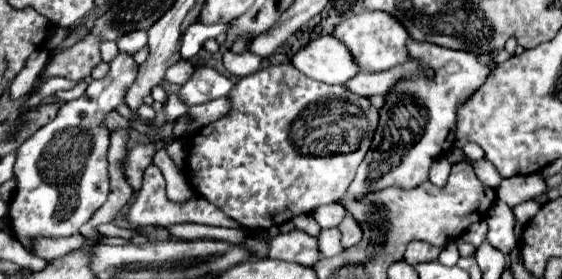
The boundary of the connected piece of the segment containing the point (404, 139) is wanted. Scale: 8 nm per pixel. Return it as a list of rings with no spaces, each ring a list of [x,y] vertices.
[[[410,42],[410,56],[422,58],[422,62],[426,62],[436,76],[430,82],[422,82],[422,78],[402,80],[390,90],[380,114],[372,148],[358,166],[356,178],[342,200],[358,200],[366,194],[374,194],[392,186],[400,190],[412,190],[424,184],[428,180],[434,156],[440,156],[446,150],[448,140],[452,140],[450,132],[456,128],[458,108],[472,98],[474,90],[478,90],[488,76],[486,64],[464,50]]]

